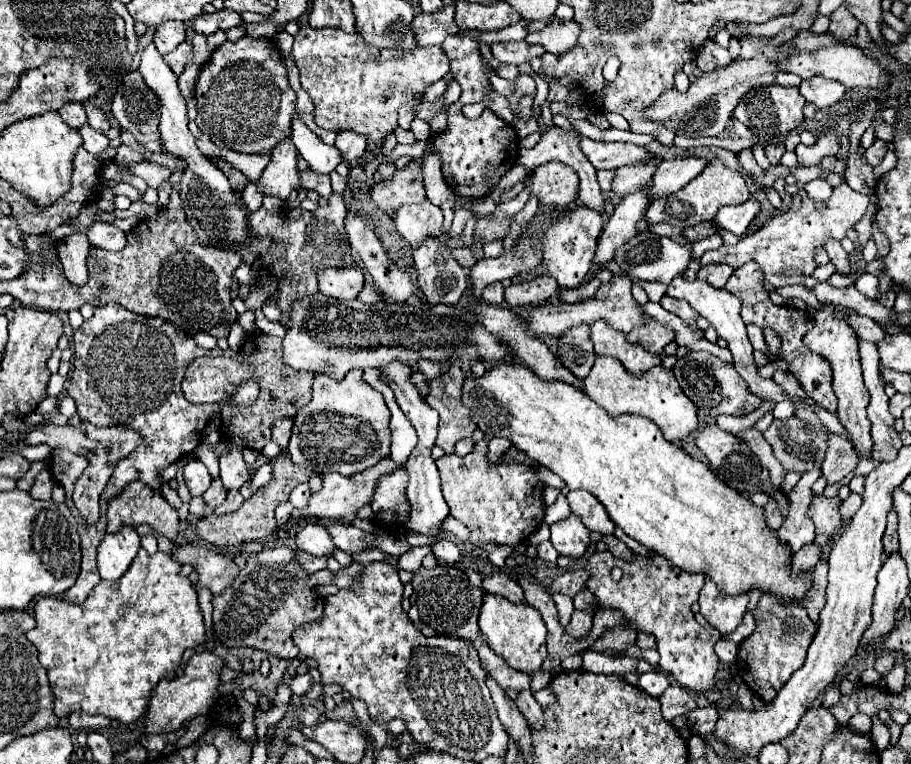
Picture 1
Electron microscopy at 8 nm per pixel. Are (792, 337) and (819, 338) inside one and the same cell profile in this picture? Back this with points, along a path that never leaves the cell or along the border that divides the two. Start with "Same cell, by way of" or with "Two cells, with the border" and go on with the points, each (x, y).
Two cells, with the border (813, 316), (814, 327), (809, 332), (806, 332), (806, 335), (803, 337), (803, 343), (813, 353), (821, 354), (830, 363), (833, 372), (834, 391)

